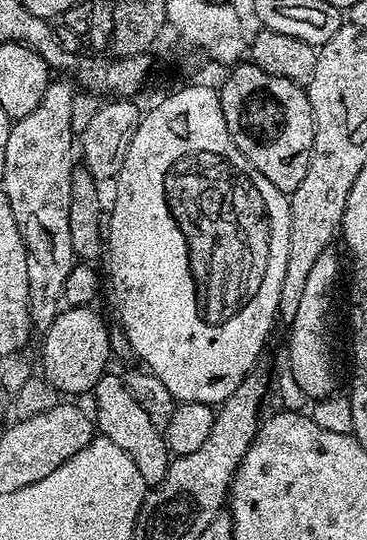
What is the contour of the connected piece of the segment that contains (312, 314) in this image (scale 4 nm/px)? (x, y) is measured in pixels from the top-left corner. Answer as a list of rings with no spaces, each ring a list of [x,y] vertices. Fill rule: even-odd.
[[[332,249],[325,250],[319,260],[315,260],[315,265],[307,276],[307,285],[303,288],[303,297],[299,300],[299,312],[295,312],[295,320],[287,326],[287,370],[295,376],[298,387],[309,400],[328,398],[338,389],[337,374],[333,371],[333,338],[329,335],[329,309],[333,306],[333,289],[337,286],[337,273],[340,272],[341,266],[333,253]]]

